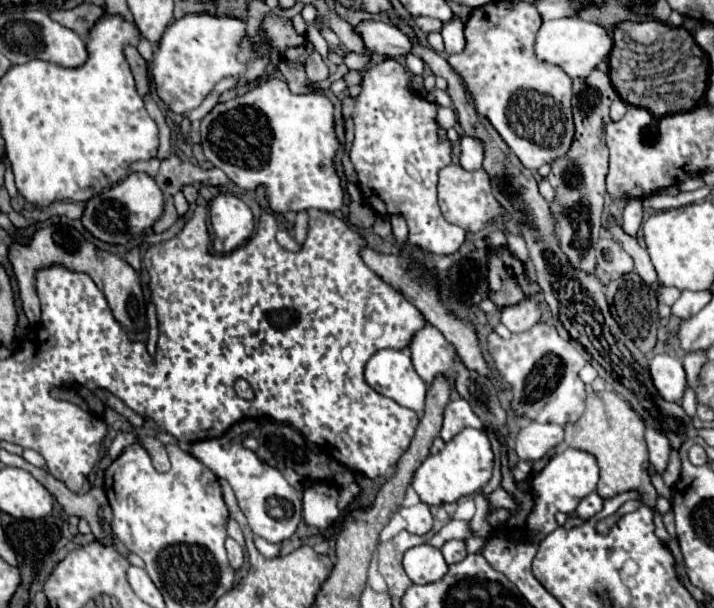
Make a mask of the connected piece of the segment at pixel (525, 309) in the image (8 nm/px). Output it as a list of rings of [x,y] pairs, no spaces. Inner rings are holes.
[[[532,298],[524,300],[518,306],[502,310],[502,324],[510,332],[524,332],[532,328],[538,320],[540,320],[540,308],[538,308],[538,302]]]

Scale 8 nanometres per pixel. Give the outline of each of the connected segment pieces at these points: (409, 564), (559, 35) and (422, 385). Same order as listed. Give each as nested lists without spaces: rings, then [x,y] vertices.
[[[420,544],[404,554],[404,570],[414,584],[440,582],[448,572],[448,564],[442,552],[430,544]]]
[[[558,18],[546,20],[536,34],[536,54],[540,60],[558,64],[572,78],[588,78],[588,74],[602,62],[608,60],[612,50],[612,36],[600,24],[586,22],[580,18]]]
[[[406,350],[376,352],[366,364],[366,382],[378,394],[422,414],[428,384],[416,374]]]

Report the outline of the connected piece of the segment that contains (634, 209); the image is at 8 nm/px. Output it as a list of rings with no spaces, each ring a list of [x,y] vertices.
[[[630,198],[624,204],[624,218],[622,218],[622,228],[628,236],[636,238],[638,228],[642,224],[642,202],[638,198]]]

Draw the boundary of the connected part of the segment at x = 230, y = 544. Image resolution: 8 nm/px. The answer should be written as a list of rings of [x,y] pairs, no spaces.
[[[228,538],[228,540],[226,540],[226,550],[228,550],[230,566],[232,566],[234,570],[238,570],[238,568],[242,566],[242,562],[244,562],[244,550],[242,550],[242,546],[240,546],[236,540]]]

